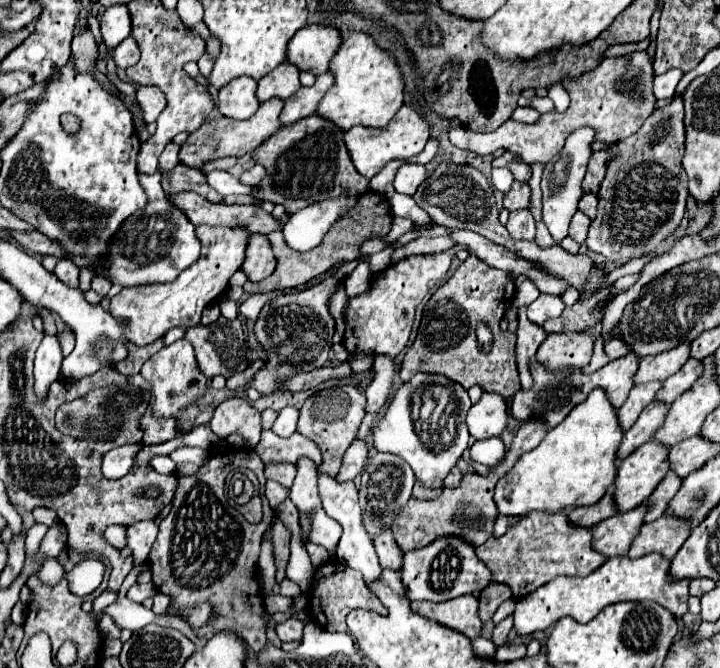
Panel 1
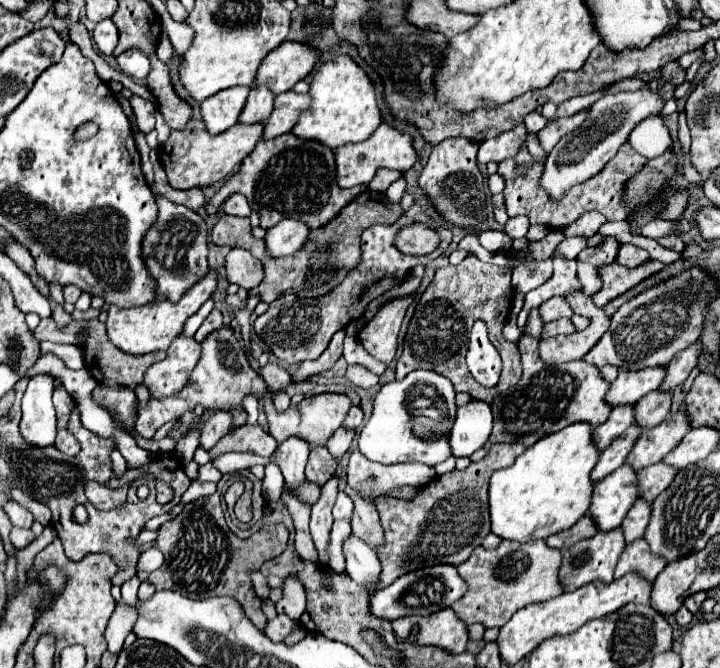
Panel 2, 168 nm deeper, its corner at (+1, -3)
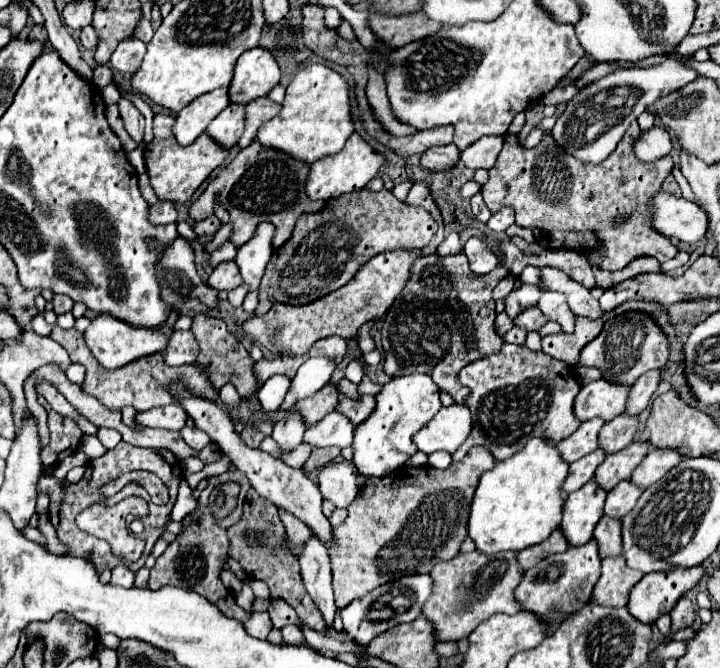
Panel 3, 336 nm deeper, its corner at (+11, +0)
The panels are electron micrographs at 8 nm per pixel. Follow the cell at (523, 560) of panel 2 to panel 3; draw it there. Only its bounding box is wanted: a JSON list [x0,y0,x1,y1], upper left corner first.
[421,551,523,643]

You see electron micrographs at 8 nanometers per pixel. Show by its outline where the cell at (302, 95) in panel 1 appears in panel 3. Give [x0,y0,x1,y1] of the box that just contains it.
[237,97,281,149]

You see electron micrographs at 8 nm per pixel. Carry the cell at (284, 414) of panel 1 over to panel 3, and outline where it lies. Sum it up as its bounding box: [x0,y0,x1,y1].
[283,357,335,409]

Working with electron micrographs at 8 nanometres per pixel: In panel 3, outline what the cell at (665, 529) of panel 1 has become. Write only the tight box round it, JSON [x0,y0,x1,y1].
[593,555,643,607]

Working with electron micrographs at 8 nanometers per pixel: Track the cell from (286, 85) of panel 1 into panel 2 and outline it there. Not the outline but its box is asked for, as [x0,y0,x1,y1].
[239,86,275,124]

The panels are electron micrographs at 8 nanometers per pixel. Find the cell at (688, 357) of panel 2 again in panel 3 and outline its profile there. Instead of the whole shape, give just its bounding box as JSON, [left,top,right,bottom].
[625,369,661,415]

